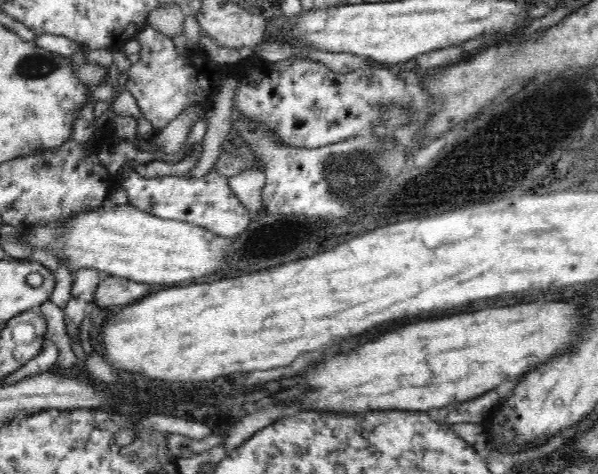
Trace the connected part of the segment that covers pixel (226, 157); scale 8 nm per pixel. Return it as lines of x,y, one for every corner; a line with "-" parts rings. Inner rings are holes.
231,128
228,133
228,140
232,141
233,149
229,152
222,150
217,161
214,163
213,169
219,174
225,177
235,177
239,175
241,171
245,169
263,169
265,170
265,164
261,164
253,150
245,144
245,140
237,134
235,128

